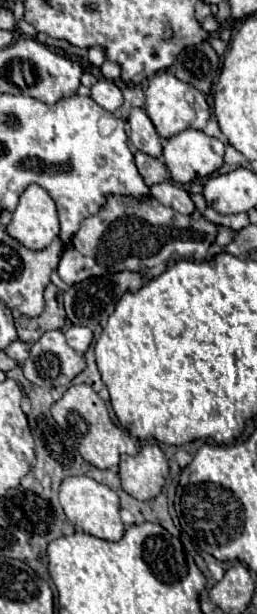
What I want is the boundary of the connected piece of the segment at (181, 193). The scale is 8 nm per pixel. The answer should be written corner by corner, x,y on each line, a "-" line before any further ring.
163,181
157,185
151,185
151,197
157,199
161,205
171,207
183,215
193,215
195,213
195,203
185,187
177,187
171,181

